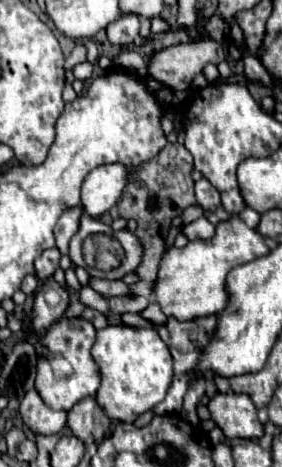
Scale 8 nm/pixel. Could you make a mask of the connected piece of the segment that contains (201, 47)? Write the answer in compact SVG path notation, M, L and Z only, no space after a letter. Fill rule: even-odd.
M212 38L188 44L176 44L156 50L152 60L146 58L150 76L198 76L204 64L224 60L224 50Z

